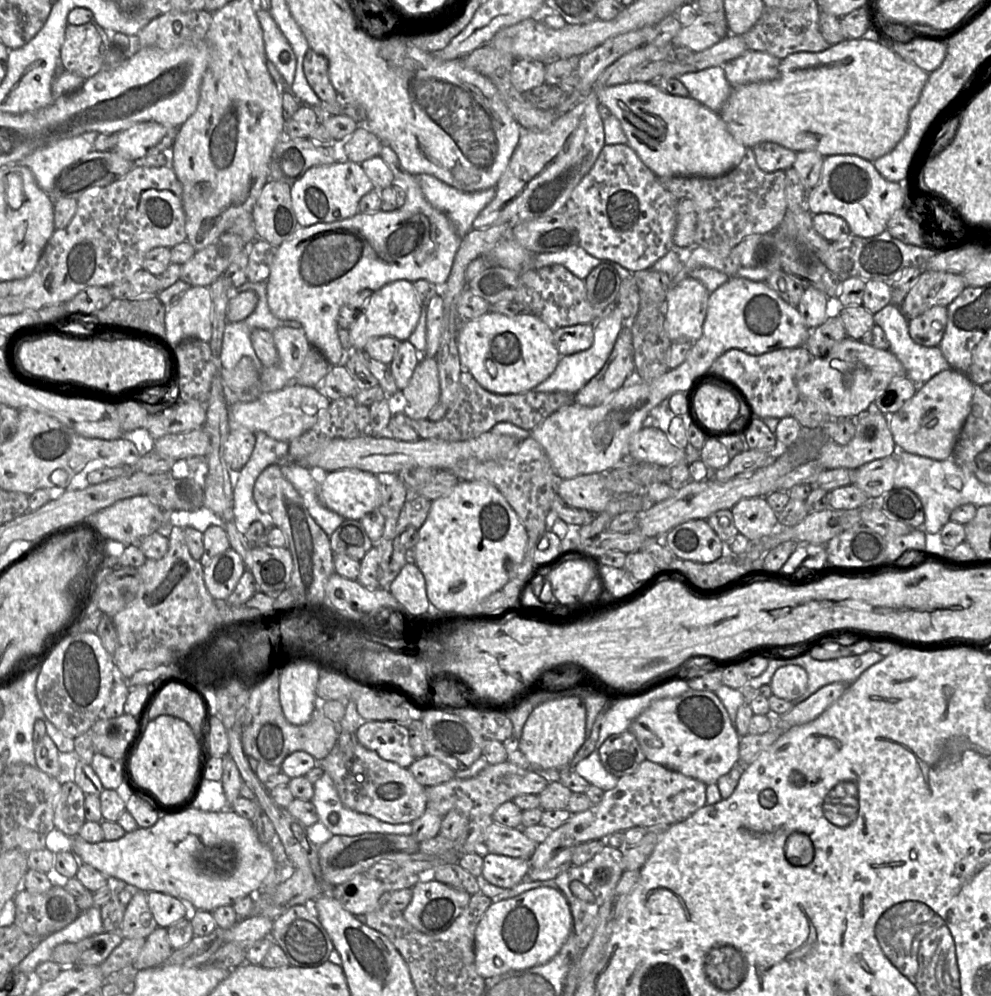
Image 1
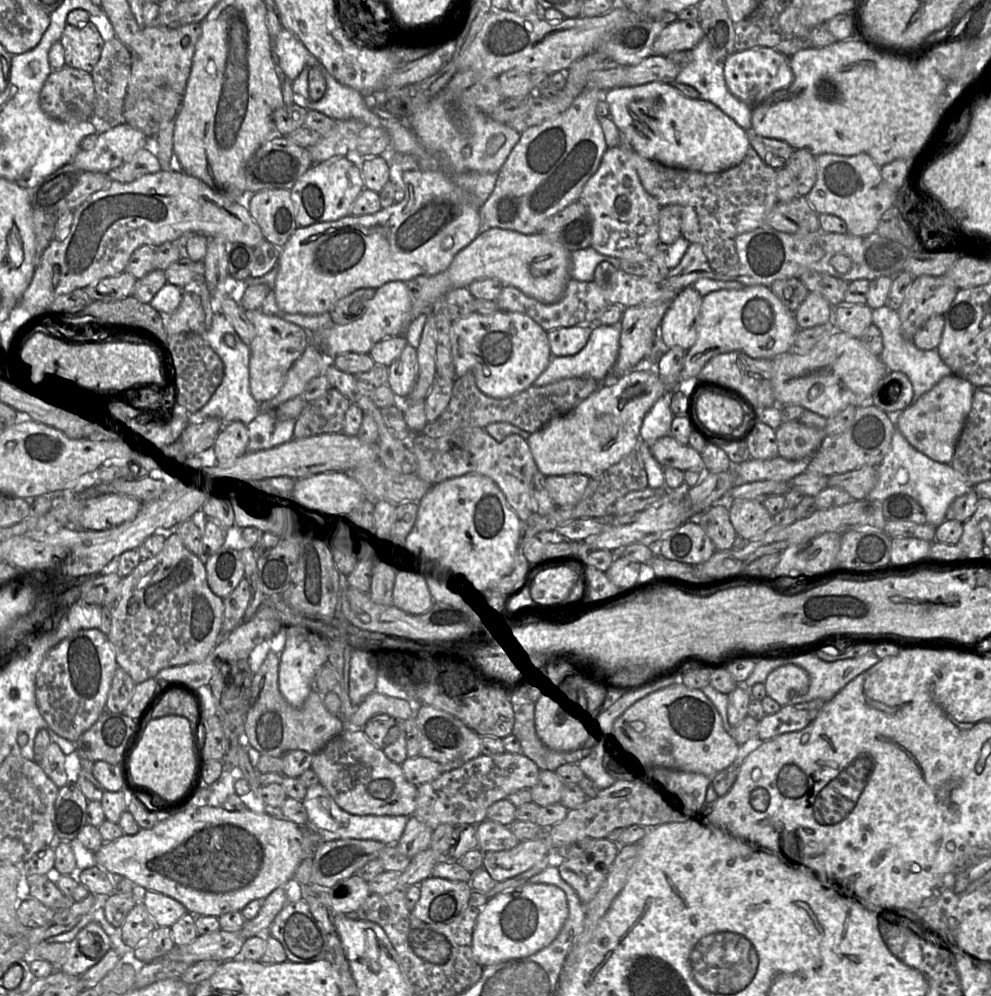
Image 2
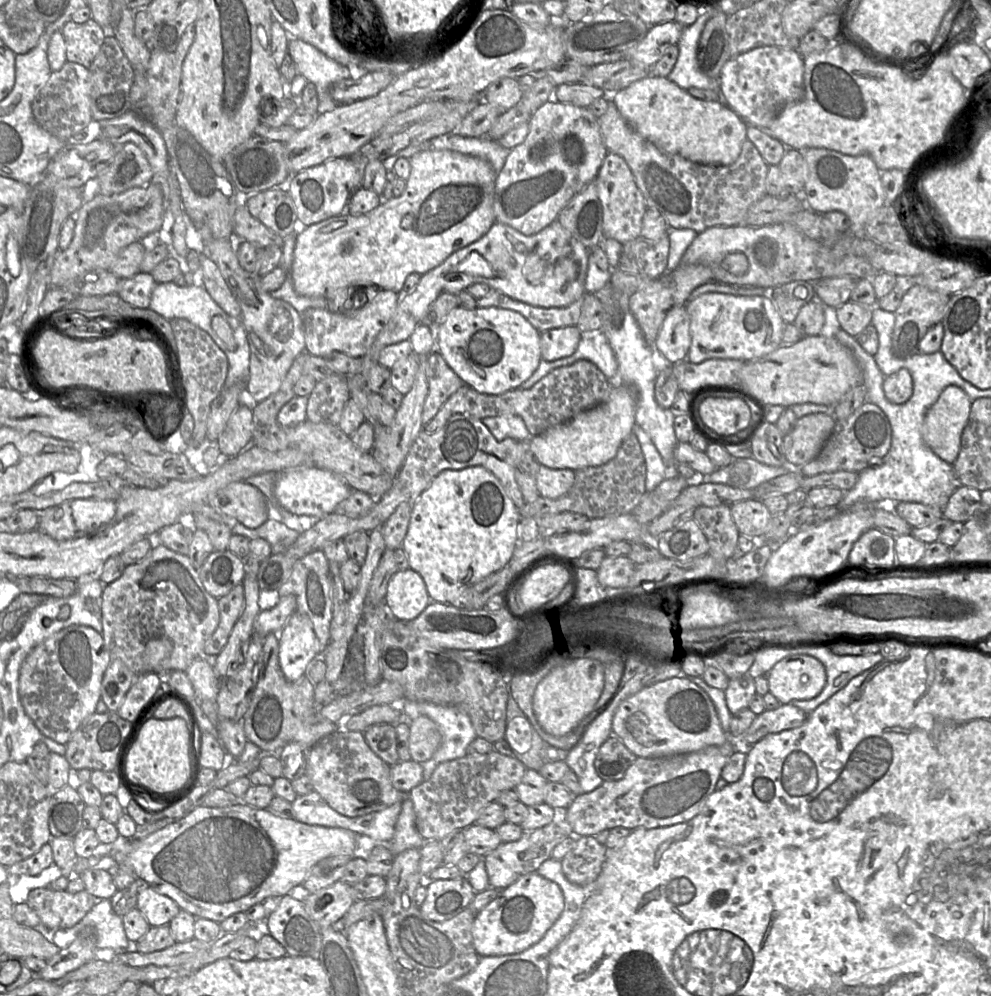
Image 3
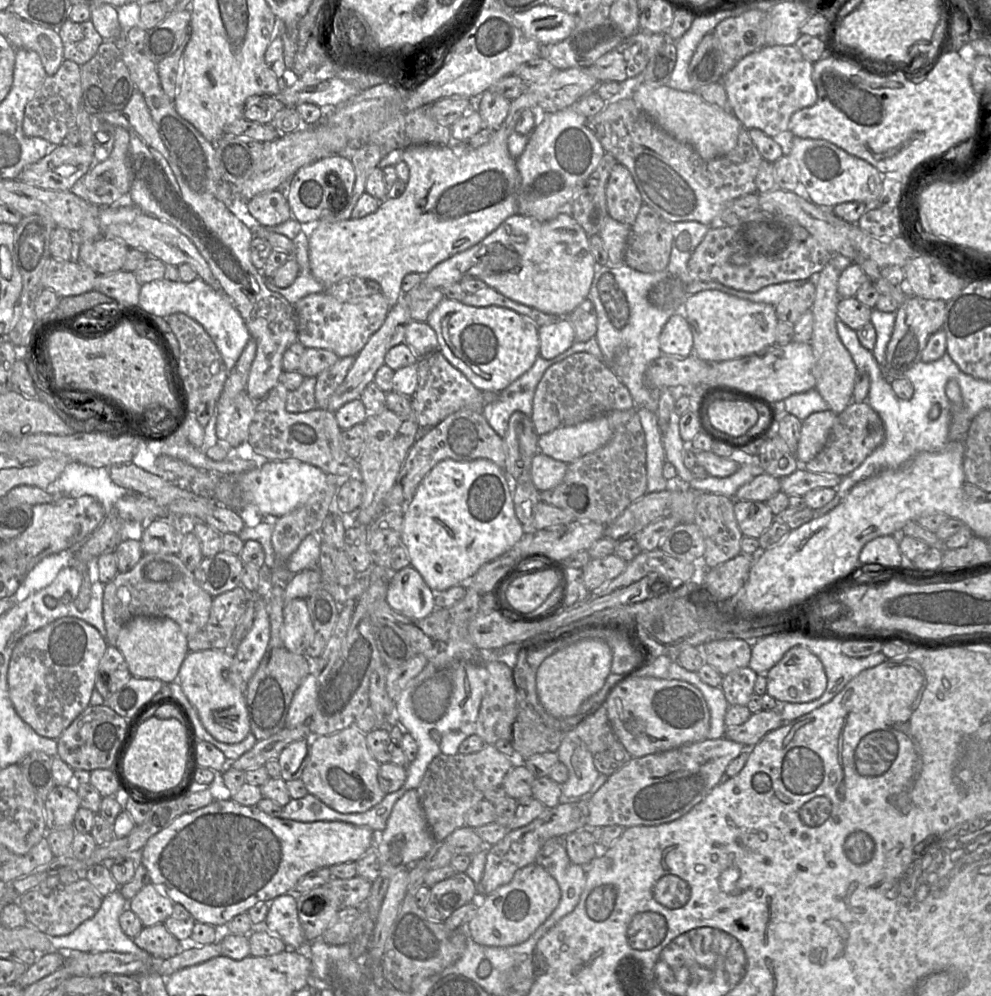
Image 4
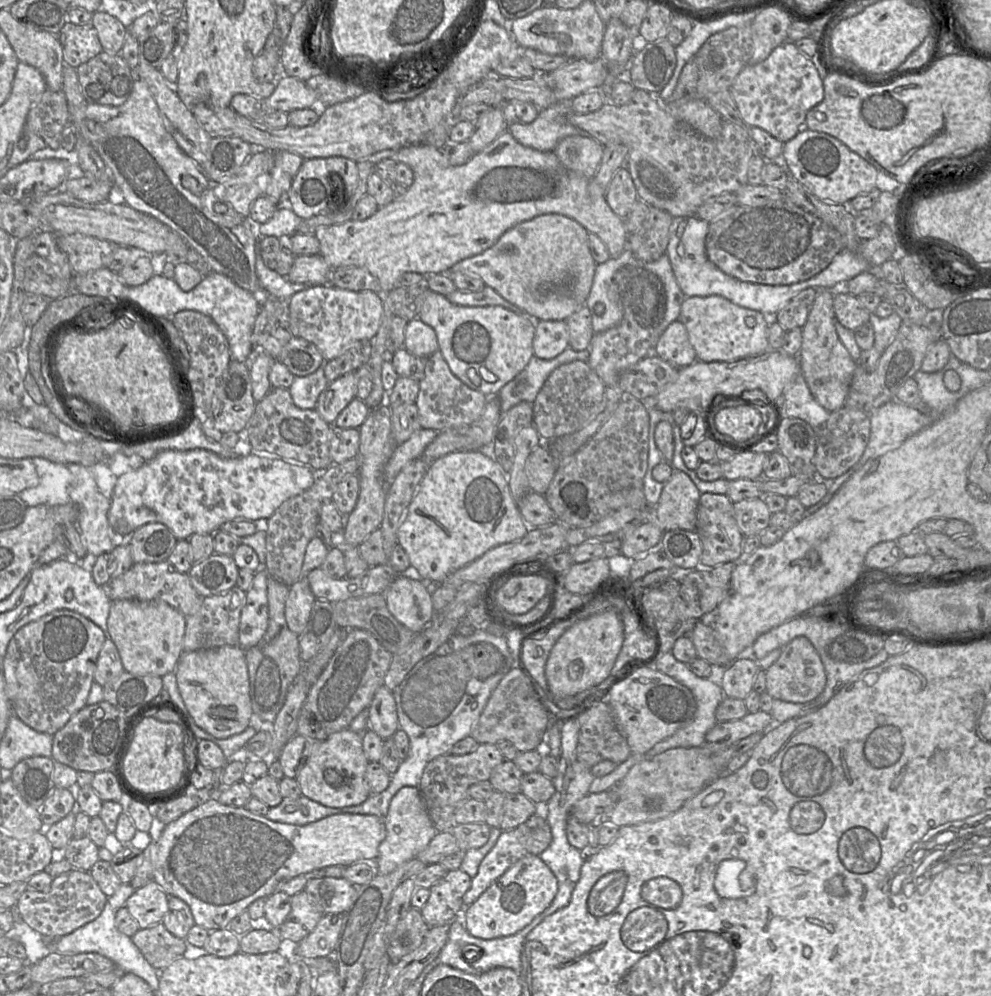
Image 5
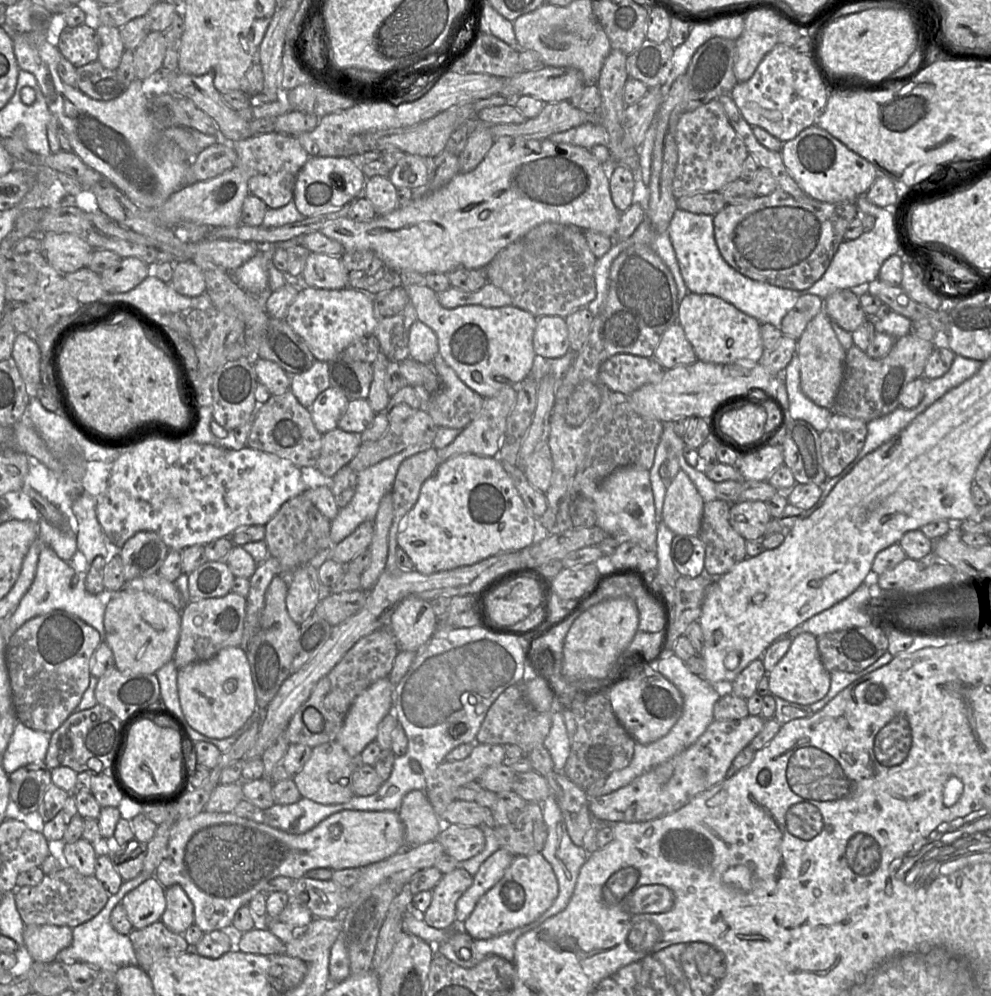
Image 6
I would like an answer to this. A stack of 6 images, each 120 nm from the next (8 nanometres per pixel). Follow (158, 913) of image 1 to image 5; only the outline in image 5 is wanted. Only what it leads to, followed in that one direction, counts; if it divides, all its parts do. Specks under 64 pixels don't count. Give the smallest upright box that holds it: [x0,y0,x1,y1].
[126,880,169,928]

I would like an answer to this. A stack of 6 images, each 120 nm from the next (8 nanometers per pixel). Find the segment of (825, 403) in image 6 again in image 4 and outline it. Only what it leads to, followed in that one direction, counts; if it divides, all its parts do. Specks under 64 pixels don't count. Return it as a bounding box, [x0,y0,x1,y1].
[810,256,857,415]

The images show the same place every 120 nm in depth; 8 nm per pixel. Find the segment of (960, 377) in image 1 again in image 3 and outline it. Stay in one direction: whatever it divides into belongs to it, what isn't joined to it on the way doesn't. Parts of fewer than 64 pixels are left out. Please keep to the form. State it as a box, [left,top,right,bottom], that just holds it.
[922,386,972,464]

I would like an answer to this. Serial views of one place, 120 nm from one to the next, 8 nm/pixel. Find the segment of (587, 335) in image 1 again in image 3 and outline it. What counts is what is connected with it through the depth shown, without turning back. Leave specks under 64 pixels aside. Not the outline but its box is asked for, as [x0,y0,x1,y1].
[541,326,583,361]

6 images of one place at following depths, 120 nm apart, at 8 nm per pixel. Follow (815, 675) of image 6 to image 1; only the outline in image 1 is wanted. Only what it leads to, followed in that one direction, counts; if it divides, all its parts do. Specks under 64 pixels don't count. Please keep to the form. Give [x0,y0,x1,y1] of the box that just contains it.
[770,666,807,702]

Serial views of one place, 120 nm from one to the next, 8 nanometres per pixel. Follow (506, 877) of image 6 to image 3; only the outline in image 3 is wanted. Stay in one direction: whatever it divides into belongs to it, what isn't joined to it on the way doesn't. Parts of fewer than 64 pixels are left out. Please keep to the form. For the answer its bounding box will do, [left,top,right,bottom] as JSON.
[472,871,564,956]

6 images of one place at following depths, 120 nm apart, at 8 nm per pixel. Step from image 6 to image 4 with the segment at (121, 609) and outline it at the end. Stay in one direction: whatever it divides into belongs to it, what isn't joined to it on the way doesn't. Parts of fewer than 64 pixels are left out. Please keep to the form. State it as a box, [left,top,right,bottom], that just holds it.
[116,616,189,684]

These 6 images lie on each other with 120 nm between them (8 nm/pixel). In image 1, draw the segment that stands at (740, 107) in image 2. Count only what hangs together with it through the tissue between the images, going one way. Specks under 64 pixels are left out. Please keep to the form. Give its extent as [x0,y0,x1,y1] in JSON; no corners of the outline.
[678,66,732,113]

